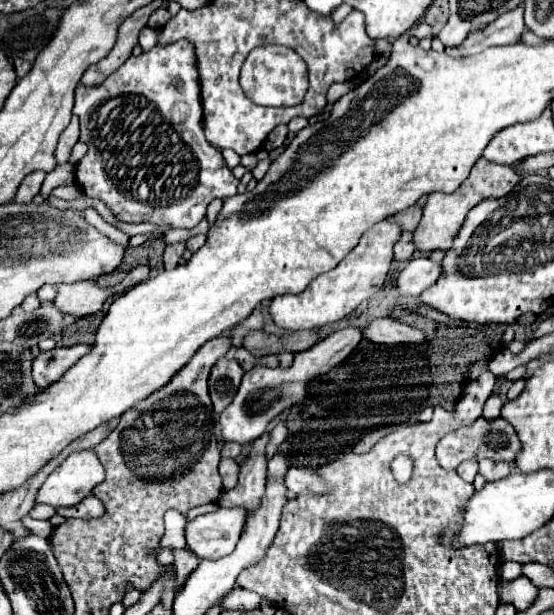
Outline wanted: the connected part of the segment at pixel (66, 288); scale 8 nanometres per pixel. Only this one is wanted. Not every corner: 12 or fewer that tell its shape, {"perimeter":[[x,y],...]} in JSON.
{"perimeter":[[134,271],[126,285],[94,281],[60,285],[52,303],[64,315],[98,313],[108,299],[140,283]]}

